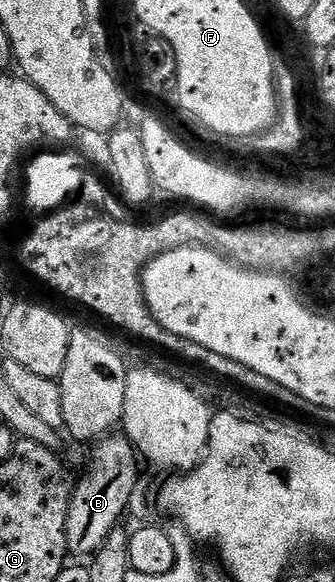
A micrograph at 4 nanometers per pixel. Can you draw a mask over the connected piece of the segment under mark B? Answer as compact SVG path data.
M110 433L103 439L96 440L92 448L93 460L89 463L89 475L76 480L73 497L69 500L67 517L67 545L69 555L87 555L93 557L104 545L108 535L122 521L129 511L131 497L139 489L142 460L137 448L124 434Z

